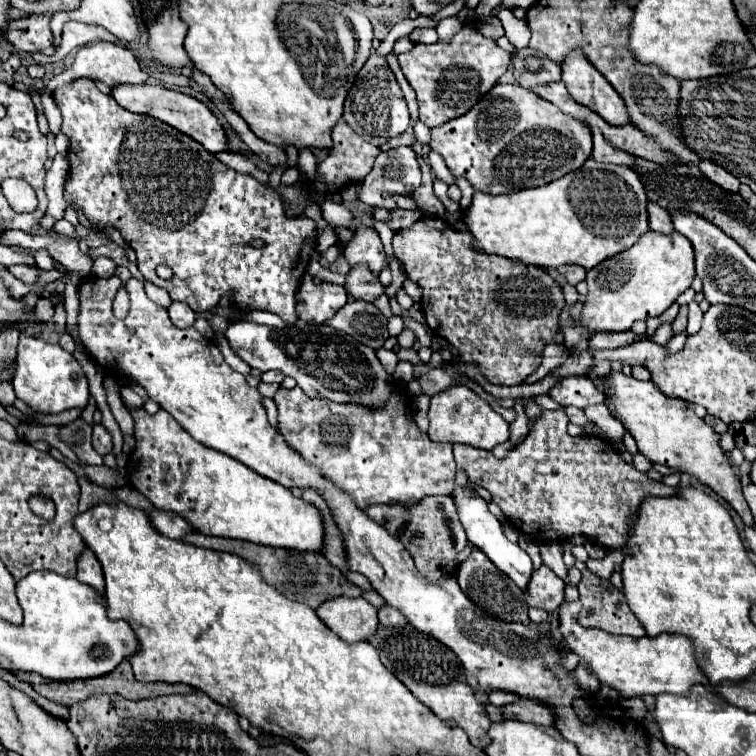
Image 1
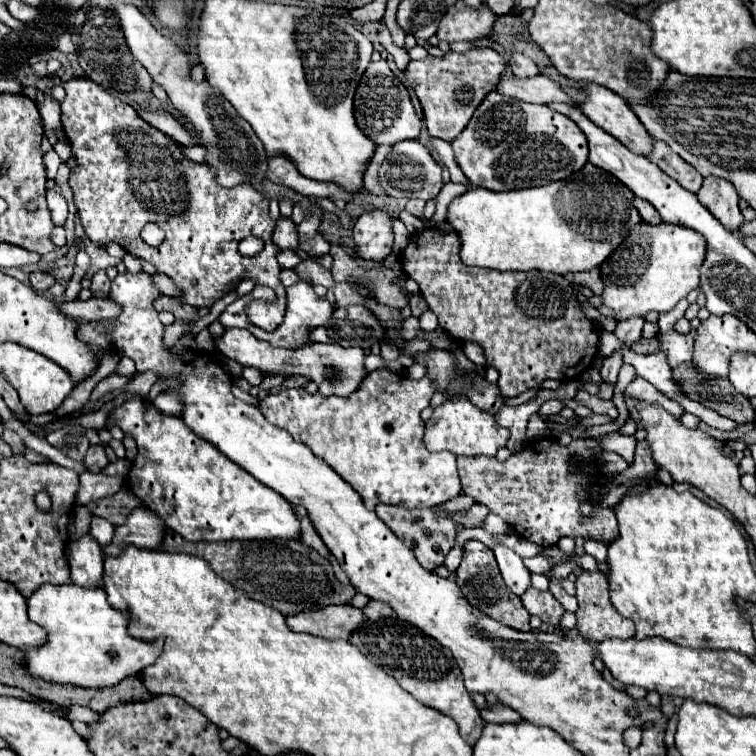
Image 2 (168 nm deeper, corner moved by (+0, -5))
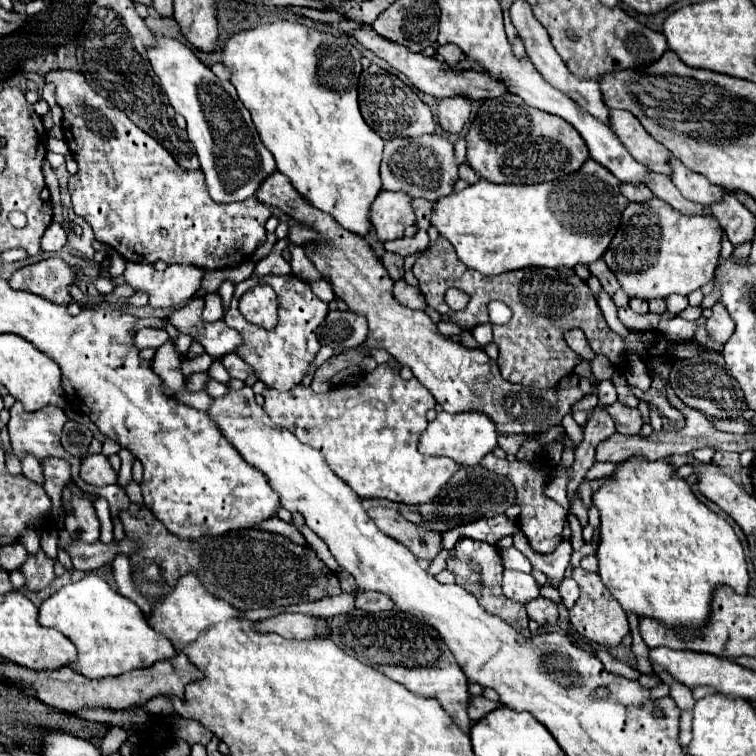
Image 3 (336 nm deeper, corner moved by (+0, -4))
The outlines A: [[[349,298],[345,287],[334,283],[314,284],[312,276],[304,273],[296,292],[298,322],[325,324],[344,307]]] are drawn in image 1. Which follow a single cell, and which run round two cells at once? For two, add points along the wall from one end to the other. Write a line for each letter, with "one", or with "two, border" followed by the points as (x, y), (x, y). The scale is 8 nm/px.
A: one

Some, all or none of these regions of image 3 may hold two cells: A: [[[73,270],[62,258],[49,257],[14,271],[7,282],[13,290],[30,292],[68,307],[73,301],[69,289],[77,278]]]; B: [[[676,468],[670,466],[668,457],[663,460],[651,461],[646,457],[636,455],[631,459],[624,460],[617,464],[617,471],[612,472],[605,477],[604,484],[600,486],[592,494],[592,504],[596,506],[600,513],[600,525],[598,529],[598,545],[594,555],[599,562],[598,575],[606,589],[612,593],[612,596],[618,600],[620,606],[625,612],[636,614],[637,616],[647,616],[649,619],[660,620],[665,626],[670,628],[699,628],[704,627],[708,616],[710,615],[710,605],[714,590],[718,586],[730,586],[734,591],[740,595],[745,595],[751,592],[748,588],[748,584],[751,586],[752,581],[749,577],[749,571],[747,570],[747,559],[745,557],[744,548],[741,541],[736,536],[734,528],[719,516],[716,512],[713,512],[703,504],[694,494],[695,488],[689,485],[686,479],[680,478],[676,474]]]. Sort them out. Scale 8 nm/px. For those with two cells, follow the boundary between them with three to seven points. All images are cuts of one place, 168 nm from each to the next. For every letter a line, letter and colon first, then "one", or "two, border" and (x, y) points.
A: one
B: one

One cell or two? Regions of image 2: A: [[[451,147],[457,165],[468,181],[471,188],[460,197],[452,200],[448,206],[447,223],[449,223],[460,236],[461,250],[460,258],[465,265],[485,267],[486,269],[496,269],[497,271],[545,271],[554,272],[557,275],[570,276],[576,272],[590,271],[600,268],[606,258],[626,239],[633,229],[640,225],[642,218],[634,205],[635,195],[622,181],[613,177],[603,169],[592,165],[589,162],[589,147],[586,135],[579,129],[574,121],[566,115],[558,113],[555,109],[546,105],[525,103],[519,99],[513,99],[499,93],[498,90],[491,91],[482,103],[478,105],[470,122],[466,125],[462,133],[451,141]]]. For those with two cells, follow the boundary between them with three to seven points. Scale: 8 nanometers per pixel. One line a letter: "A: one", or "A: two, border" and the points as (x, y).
A: two, border (588, 162), (570, 176), (540, 186), (503, 191), (489, 190), (481, 186), (472, 187)

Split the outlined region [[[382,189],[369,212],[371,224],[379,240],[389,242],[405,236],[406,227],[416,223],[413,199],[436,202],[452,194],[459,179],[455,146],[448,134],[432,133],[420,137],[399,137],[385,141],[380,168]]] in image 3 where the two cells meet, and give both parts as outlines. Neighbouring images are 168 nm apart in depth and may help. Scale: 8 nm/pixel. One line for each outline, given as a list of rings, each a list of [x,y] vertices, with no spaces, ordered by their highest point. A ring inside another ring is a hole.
[[[432,133],[420,137],[399,137],[385,141],[380,168],[382,189],[404,192],[413,199],[436,202],[452,194],[459,179],[459,165],[455,158],[455,146],[448,134]]]
[[[381,189],[369,212],[379,240],[389,242],[405,236],[406,227],[416,223],[413,198],[404,192]]]

